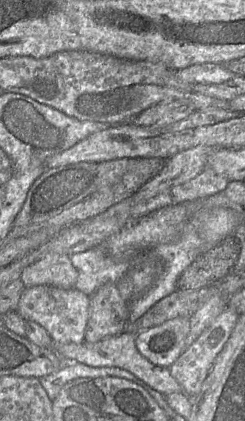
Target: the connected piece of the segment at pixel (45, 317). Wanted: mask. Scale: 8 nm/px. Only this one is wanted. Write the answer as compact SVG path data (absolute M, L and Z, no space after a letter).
M49 285L25 287L16 312L24 319L31 320L46 329L53 343L82 343L89 318L90 299L76 288L64 289Z

